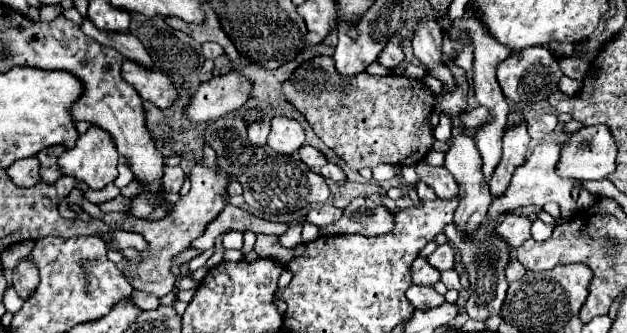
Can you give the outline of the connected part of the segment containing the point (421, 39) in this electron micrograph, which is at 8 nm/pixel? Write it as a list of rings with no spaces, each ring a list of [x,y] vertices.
[[[428,16],[424,20],[420,20],[410,44],[412,44],[414,56],[426,66],[426,70],[430,74],[434,78],[442,80],[448,88],[454,88],[450,70],[446,68],[446,64],[442,60],[442,30],[440,30],[438,22],[434,22]]]

